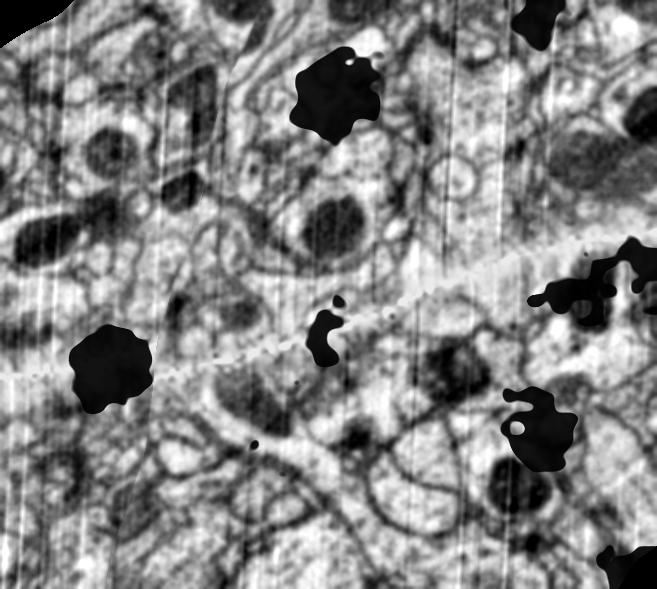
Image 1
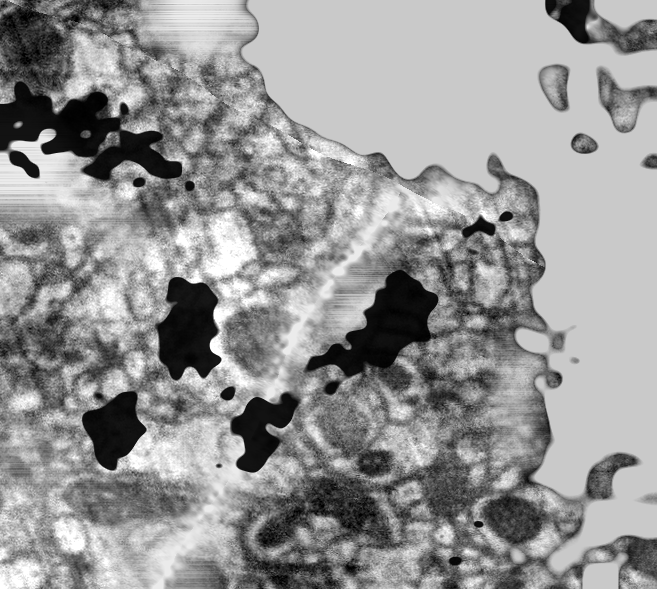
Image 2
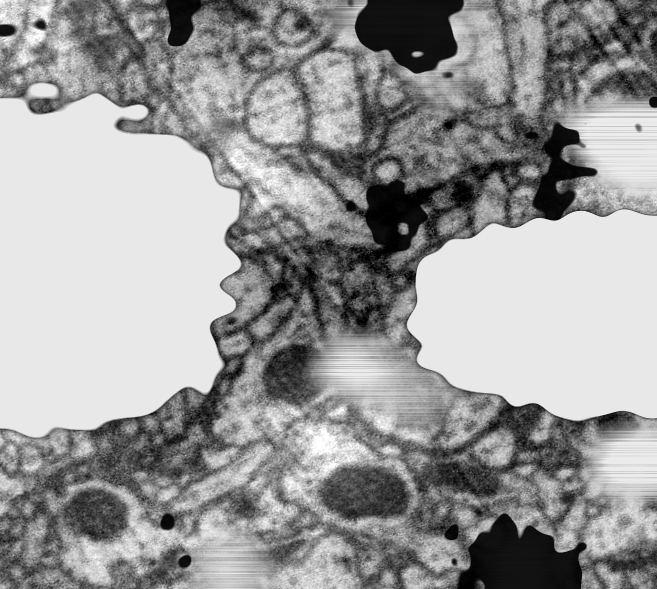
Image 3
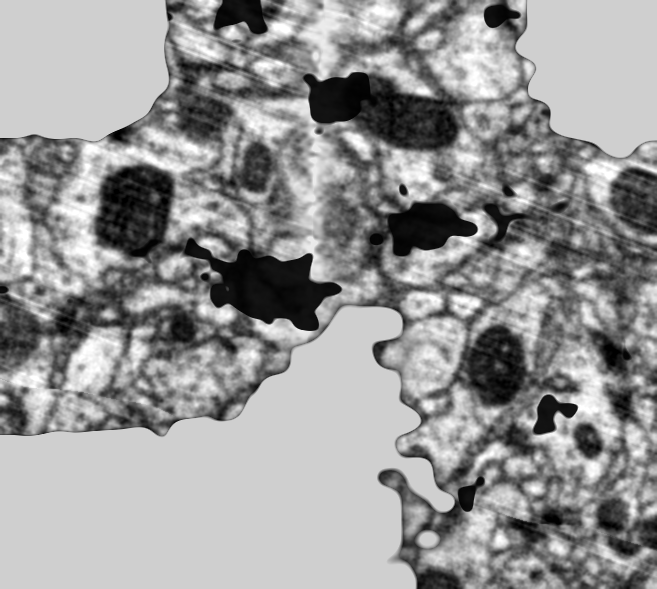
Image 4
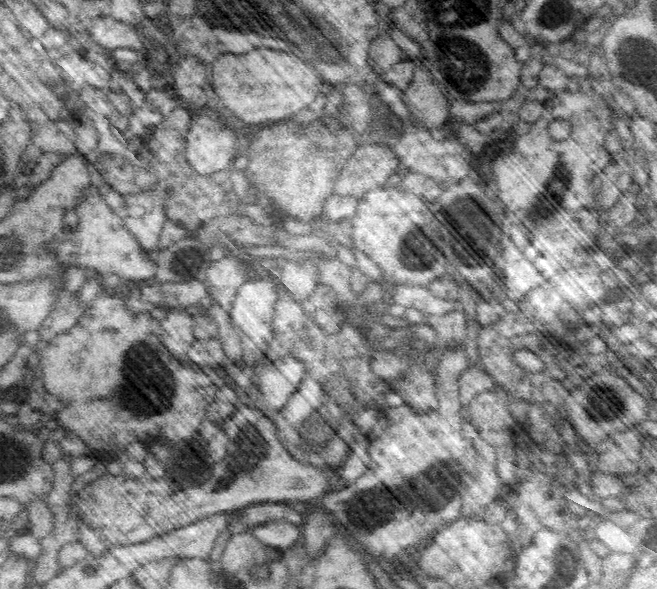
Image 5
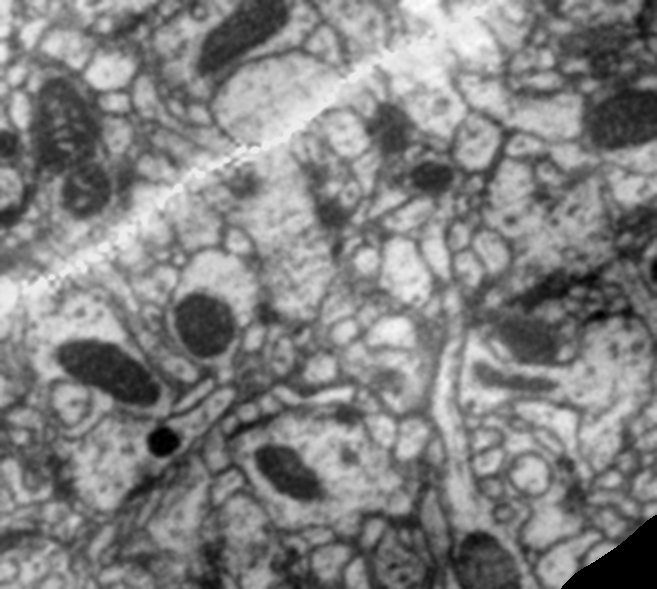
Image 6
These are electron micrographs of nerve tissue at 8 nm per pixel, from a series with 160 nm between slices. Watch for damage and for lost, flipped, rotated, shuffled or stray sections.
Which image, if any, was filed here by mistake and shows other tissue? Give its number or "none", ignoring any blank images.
none

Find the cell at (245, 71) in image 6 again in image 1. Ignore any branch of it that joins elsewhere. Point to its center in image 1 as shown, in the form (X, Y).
(423, 451)

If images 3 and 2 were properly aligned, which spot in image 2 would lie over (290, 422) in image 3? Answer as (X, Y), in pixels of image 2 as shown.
(238, 382)

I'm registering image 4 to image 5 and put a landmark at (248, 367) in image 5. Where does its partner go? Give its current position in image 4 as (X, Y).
(251, 228)

